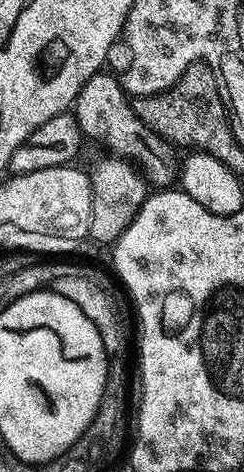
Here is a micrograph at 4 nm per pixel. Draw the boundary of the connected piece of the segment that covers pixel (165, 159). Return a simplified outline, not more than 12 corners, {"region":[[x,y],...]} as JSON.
{"region":[[116,74],[76,95],[82,136],[154,188],[179,179],[174,148],[139,121]]}

